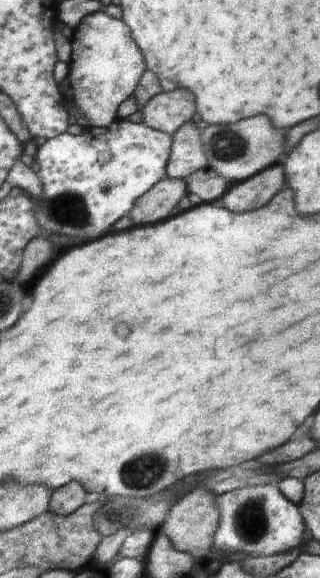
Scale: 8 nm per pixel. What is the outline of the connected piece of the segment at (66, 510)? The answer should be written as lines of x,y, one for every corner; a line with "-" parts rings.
68,482
52,493
49,510
54,514
67,515
80,508
85,502
93,503
98,498
96,493
89,493
78,482

